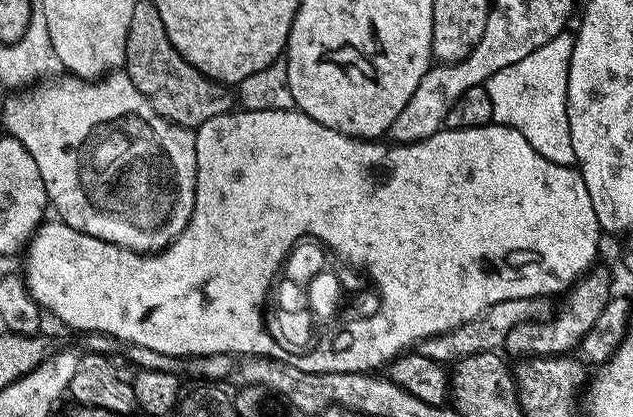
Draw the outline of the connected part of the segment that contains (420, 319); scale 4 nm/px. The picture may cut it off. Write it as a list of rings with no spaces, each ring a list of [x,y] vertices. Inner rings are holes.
[[[235,110],[221,114],[217,118],[209,118],[202,126],[194,129],[195,145],[197,146],[197,168],[193,177],[195,183],[195,201],[191,204],[191,217],[187,220],[187,225],[183,228],[183,233],[168,246],[164,252],[158,250],[150,254],[135,252],[132,248],[122,248],[116,244],[105,242],[101,238],[93,238],[81,230],[73,230],[73,226],[64,224],[58,218],[48,219],[35,229],[29,243],[25,248],[27,261],[23,264],[21,275],[26,283],[29,294],[37,301],[40,309],[44,313],[56,316],[63,324],[68,324],[71,328],[76,328],[80,334],[88,332],[104,332],[110,336],[116,336],[119,340],[124,340],[126,344],[136,344],[137,346],[146,346],[148,350],[157,350],[157,354],[169,354],[180,358],[190,358],[192,356],[208,356],[209,354],[230,354],[236,358],[266,358],[268,360],[280,360],[289,366],[297,366],[297,370],[306,372],[369,372],[374,373],[391,363],[396,356],[408,351],[412,346],[418,345],[419,341],[445,334],[473,318],[477,318],[489,306],[493,306],[502,300],[516,300],[517,298],[533,298],[534,296],[554,297],[554,292],[563,294],[570,289],[571,285],[581,276],[586,276],[592,271],[595,255],[599,252],[599,236],[601,229],[597,222],[597,214],[593,214],[593,202],[589,202],[589,190],[585,190],[583,175],[580,174],[578,167],[561,166],[557,162],[549,162],[517,134],[517,130],[506,128],[503,124],[490,123],[485,126],[476,128],[448,128],[444,127],[437,134],[433,134],[424,140],[418,140],[412,144],[390,144],[380,142],[378,139],[358,140],[356,136],[346,136],[337,130],[329,130],[329,126],[321,126],[313,118],[309,118],[305,113],[298,110]]]

